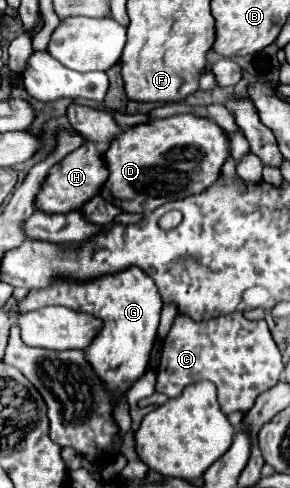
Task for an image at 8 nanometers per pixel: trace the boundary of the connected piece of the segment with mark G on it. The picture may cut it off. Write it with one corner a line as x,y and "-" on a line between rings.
129,268
85,284
59,282
45,290
31,290
29,296
19,302
19,312
39,310
43,306
65,306
101,318
103,326
99,336
83,352
93,372
99,376
99,380
103,380
103,386
111,394
113,402
123,398
129,388
147,372
163,302
155,282
141,268

